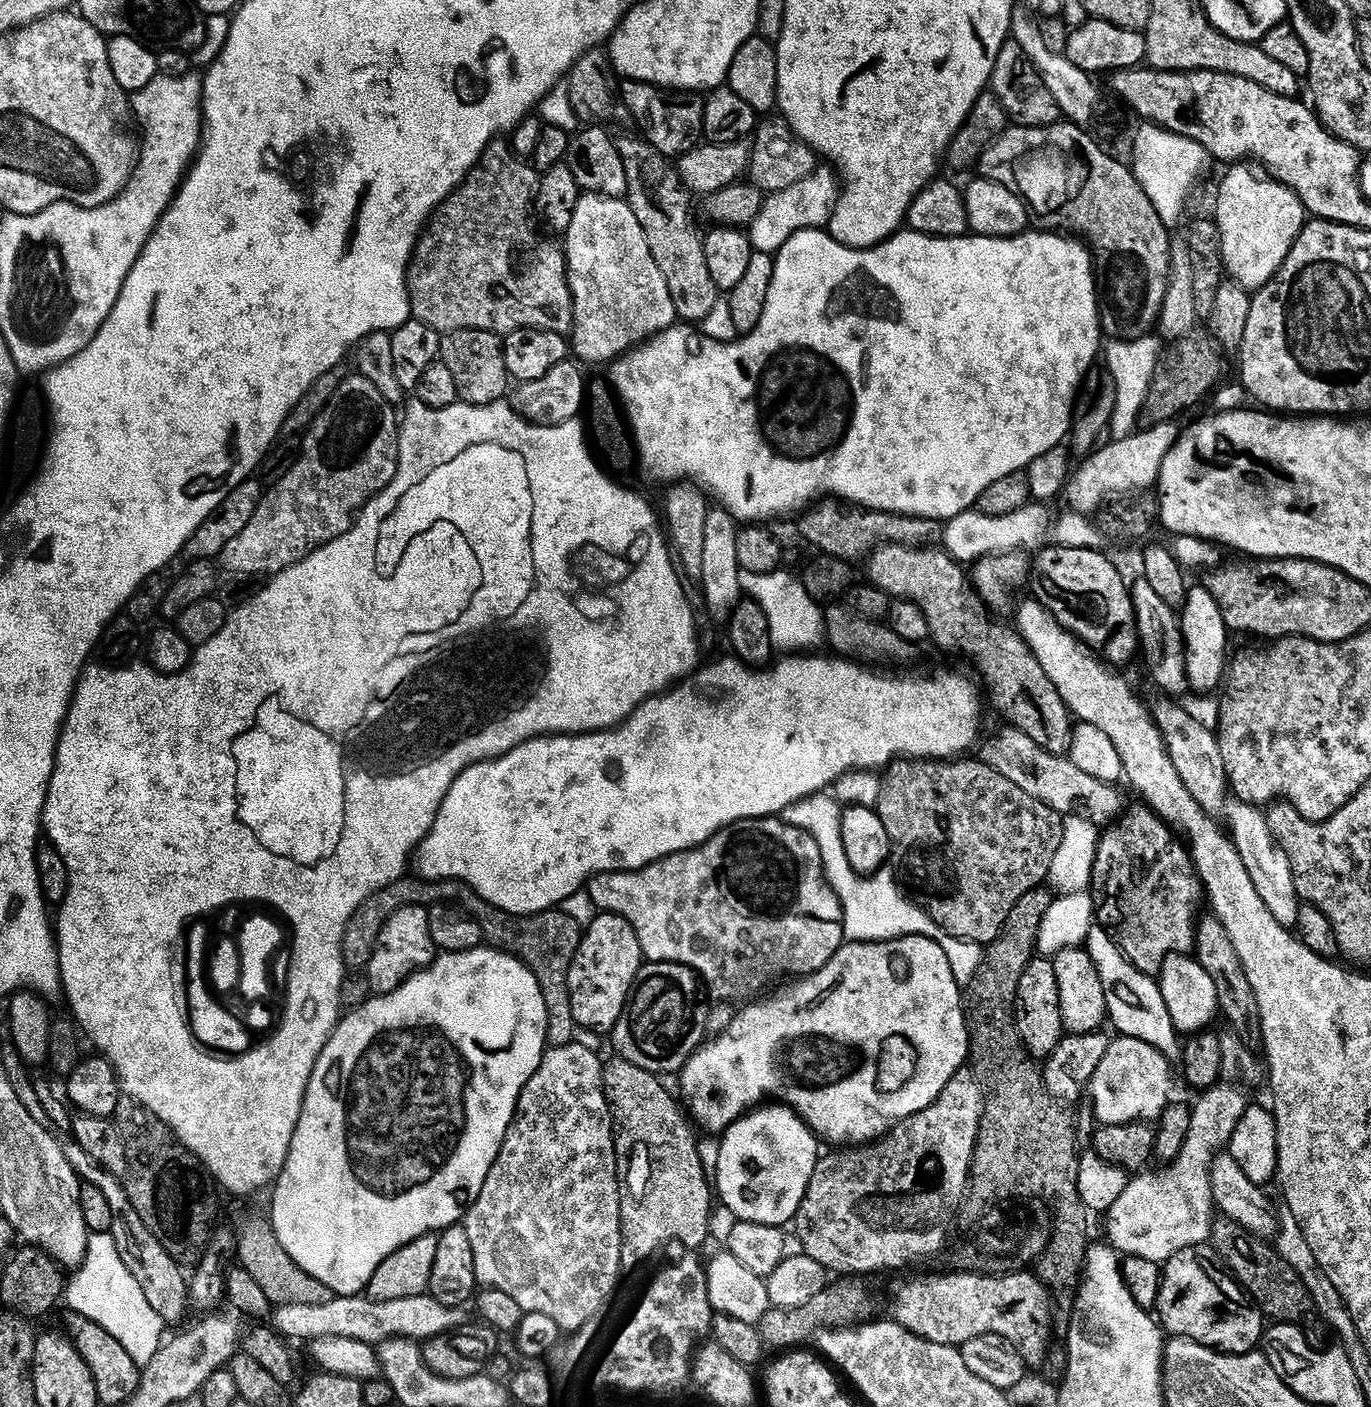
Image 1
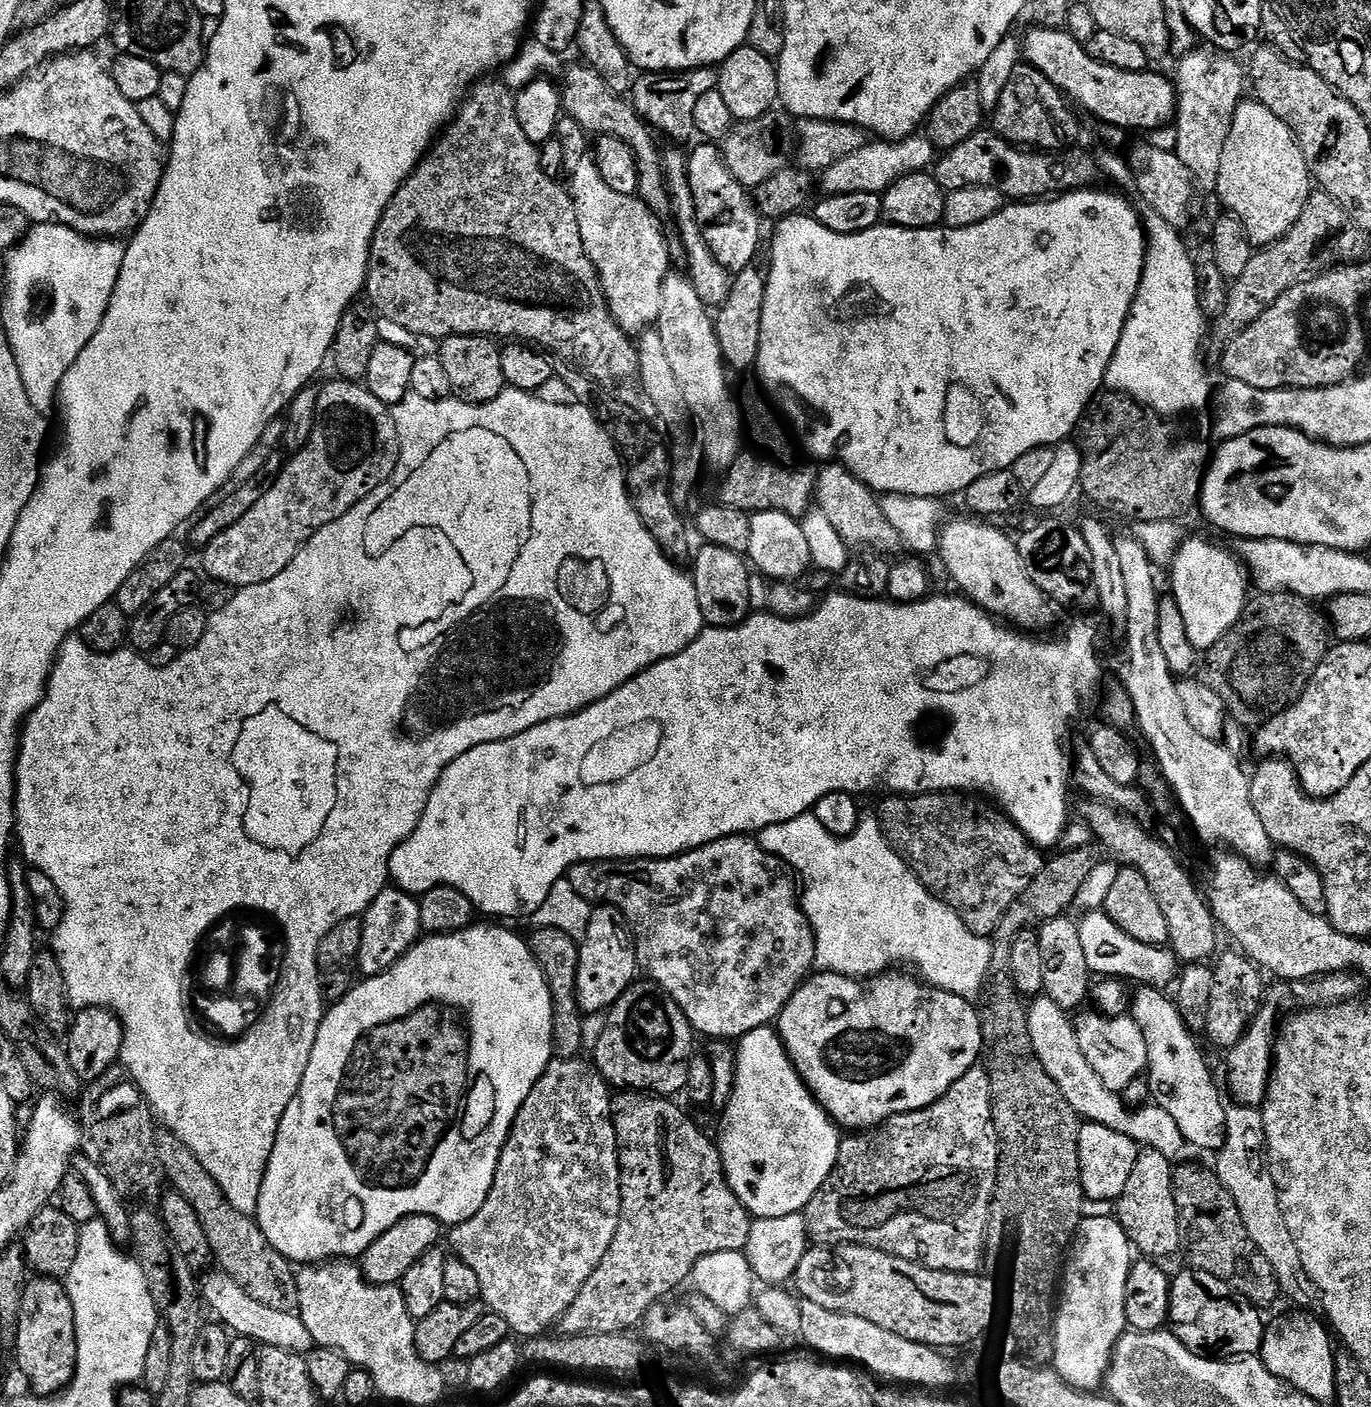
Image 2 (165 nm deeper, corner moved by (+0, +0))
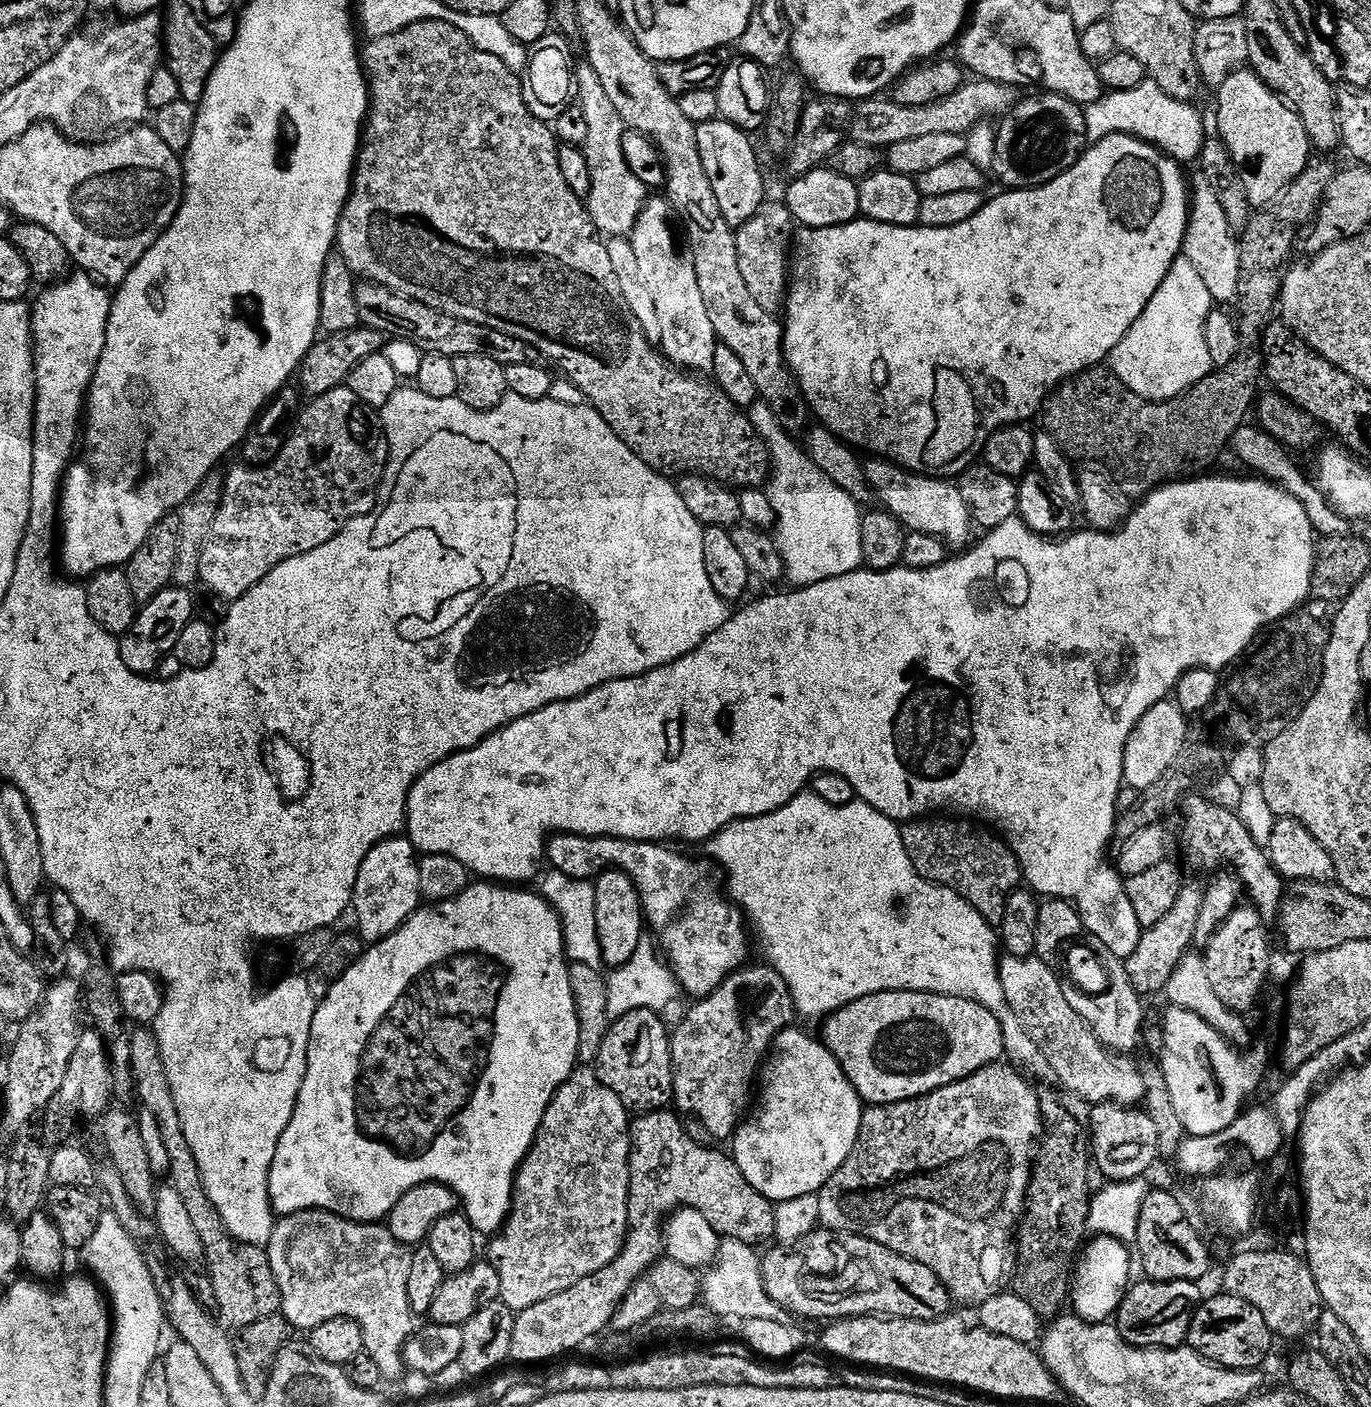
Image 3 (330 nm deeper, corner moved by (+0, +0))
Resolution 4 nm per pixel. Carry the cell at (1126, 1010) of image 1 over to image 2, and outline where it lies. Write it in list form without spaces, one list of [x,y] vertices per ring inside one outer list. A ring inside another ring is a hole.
[[[1140,986],[1131,997],[1130,1015],[1138,1022],[1148,1047],[1147,1075],[1168,1101],[1169,1114],[1178,1122],[1189,1143],[1200,1148],[1224,1147],[1226,1111],[1220,1101],[1220,1088],[1196,1045],[1197,1037],[1184,1024],[1175,999],[1167,991]],[[1137,988],[1139,988],[1137,990]],[[1168,995],[1168,996],[1167,996]],[[1196,1039],[1196,1040],[1195,1040]],[[1160,1087],[1160,1088],[1159,1088]]]

